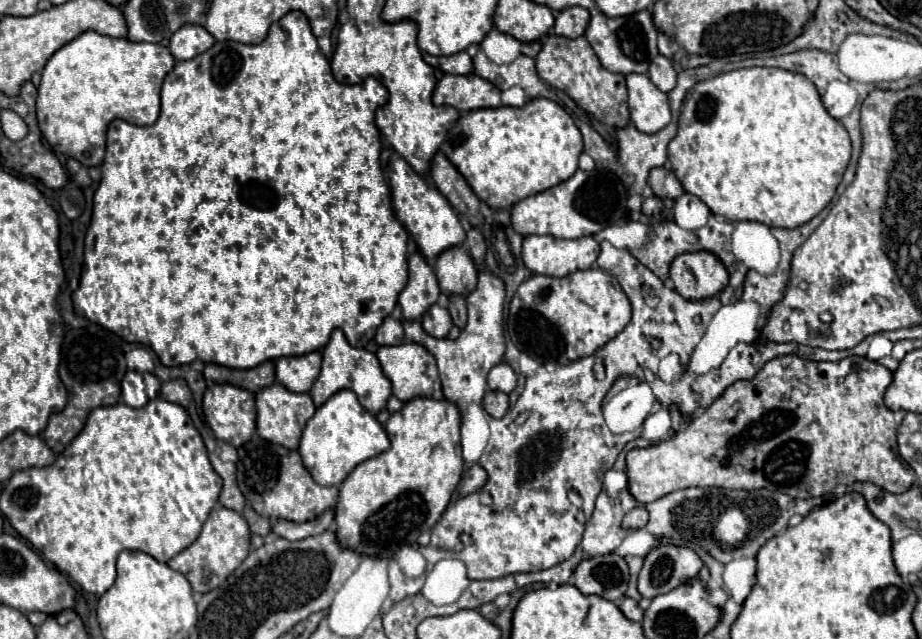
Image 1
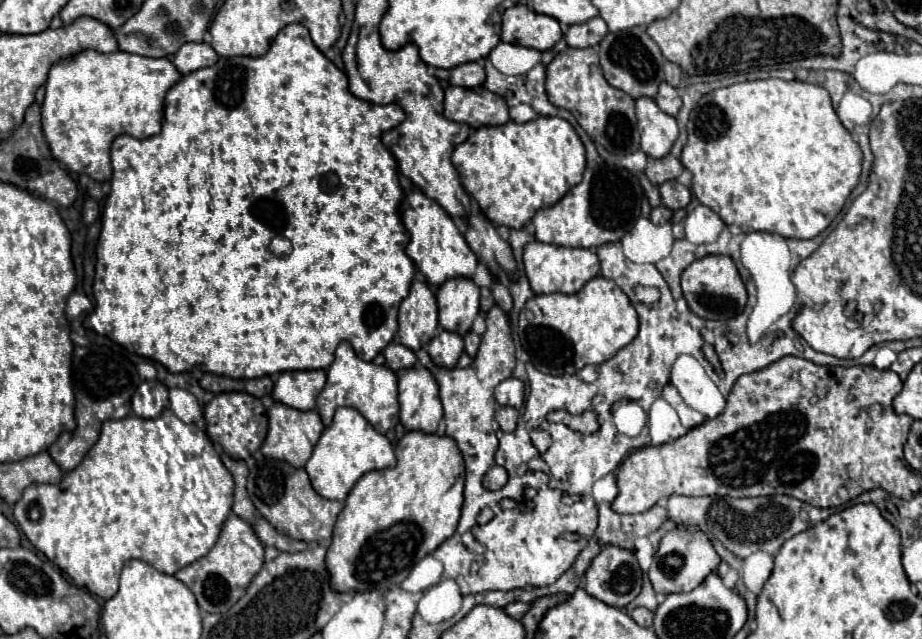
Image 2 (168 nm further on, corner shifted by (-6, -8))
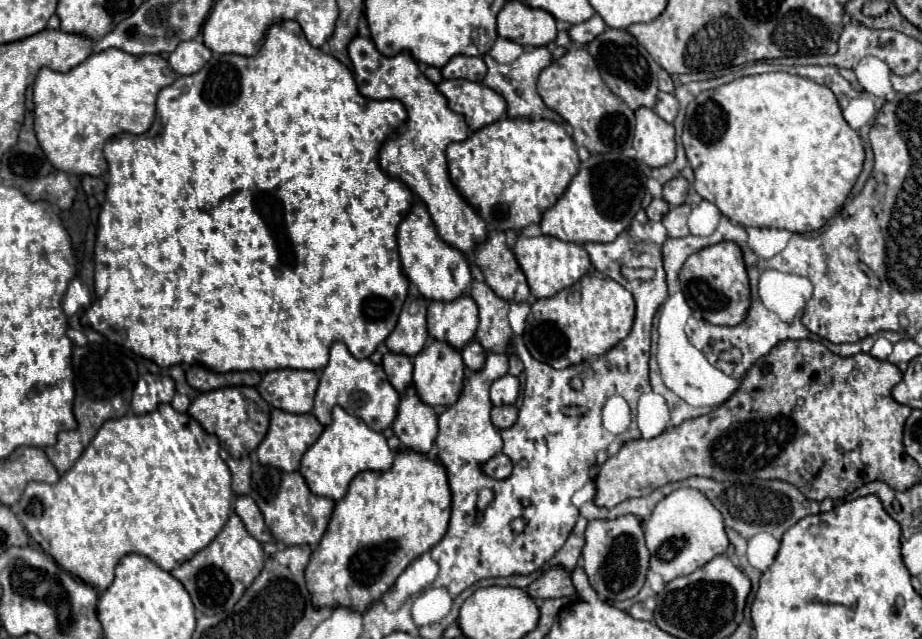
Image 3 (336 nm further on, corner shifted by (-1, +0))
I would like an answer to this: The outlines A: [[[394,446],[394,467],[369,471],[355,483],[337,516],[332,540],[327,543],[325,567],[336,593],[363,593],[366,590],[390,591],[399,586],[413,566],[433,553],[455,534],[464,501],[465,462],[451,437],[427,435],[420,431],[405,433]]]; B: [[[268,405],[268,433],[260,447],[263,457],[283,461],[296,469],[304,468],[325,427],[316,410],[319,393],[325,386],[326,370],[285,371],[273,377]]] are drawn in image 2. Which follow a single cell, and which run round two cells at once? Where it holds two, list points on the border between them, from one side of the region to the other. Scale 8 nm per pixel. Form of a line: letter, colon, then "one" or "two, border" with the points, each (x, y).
A: one
B: two, border (271, 402), (282, 402), (299, 410), (315, 410)

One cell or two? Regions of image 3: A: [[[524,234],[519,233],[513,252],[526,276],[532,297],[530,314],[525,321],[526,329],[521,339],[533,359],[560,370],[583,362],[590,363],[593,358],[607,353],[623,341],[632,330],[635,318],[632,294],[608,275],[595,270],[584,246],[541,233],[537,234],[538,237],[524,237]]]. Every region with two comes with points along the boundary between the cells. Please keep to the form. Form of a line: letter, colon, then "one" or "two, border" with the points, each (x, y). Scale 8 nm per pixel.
A: two, border (593, 269), (590, 269), (577, 280), (561, 288), (551, 296), (532, 299)

